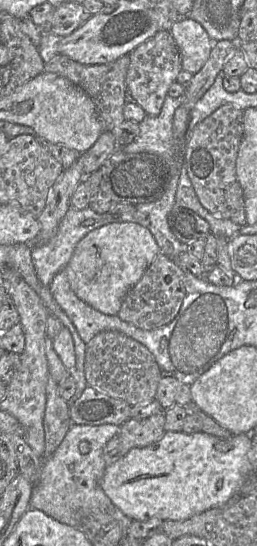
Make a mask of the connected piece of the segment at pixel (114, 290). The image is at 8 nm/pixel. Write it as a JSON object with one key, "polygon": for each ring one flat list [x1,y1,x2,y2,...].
{"polygon":[[110,223,89,232,76,245,65,267,73,292,85,303,106,315,117,315,127,293,138,283,159,254,152,233,133,223]]}

